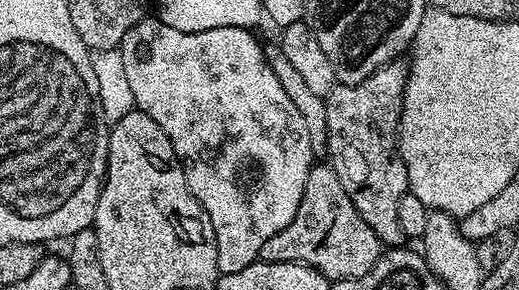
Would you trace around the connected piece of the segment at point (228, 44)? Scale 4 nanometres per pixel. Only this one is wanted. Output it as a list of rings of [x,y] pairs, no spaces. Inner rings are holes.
[[[149,16],[131,27],[119,47],[127,81],[135,96],[134,107],[151,116],[151,120],[155,120],[155,124],[167,132],[171,148],[175,148],[175,156],[185,173],[187,188],[195,200],[199,200],[211,220],[211,228],[215,232],[217,268],[221,274],[243,272],[243,268],[260,259],[263,244],[291,224],[303,200],[309,170],[315,165],[303,116],[283,90],[266,58],[266,47],[257,43],[255,34],[252,29],[243,27],[223,27],[188,34]],[[261,134],[269,134],[267,140],[289,140],[295,134],[295,182],[257,182],[259,178],[251,174],[251,166],[257,158],[253,154],[259,150],[269,150],[261,148],[265,146],[263,142],[253,144],[253,140],[263,140],[259,138]]]

